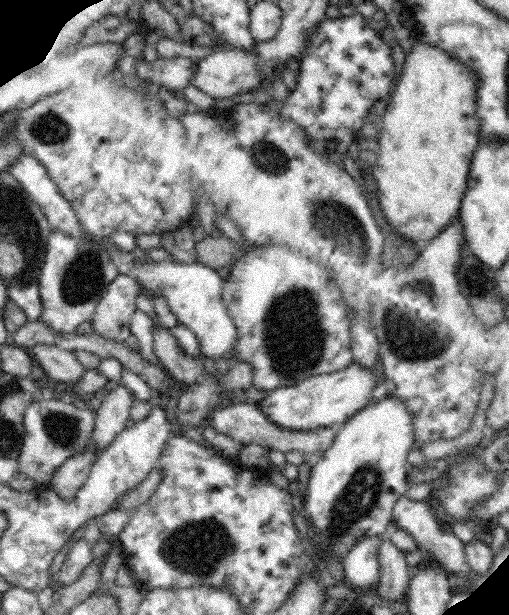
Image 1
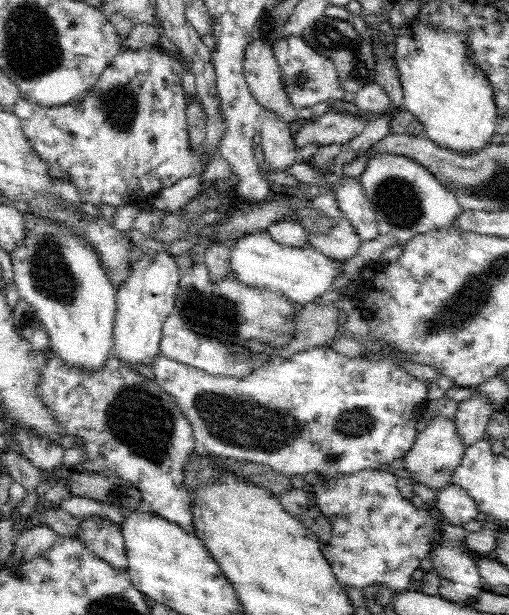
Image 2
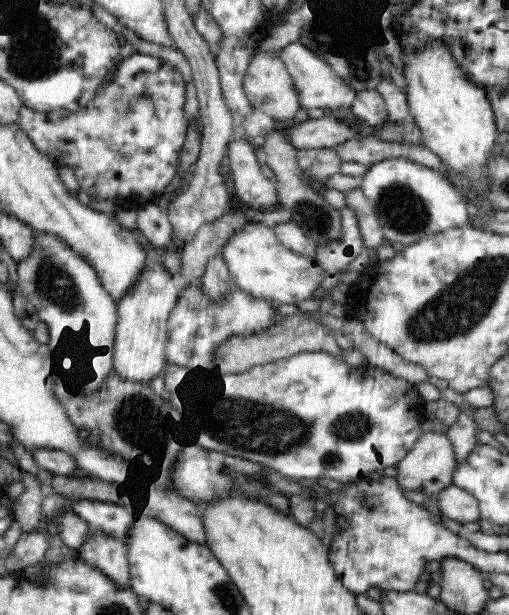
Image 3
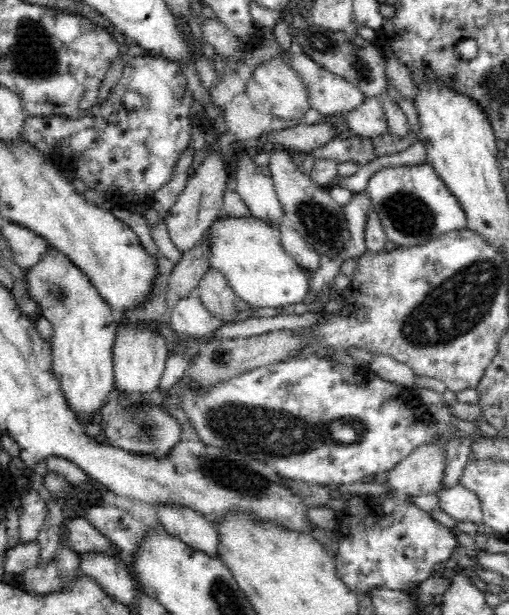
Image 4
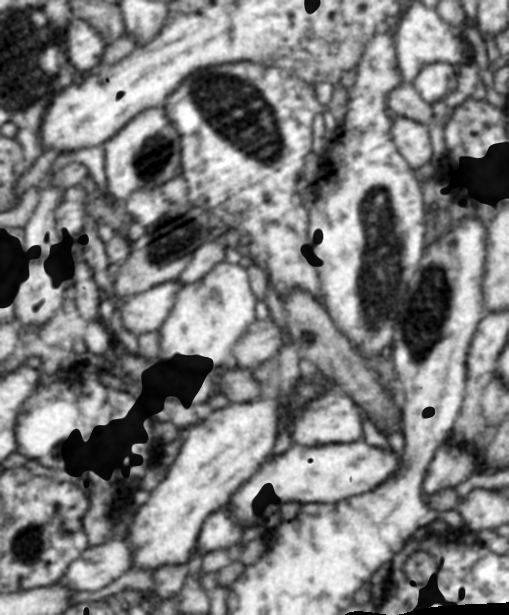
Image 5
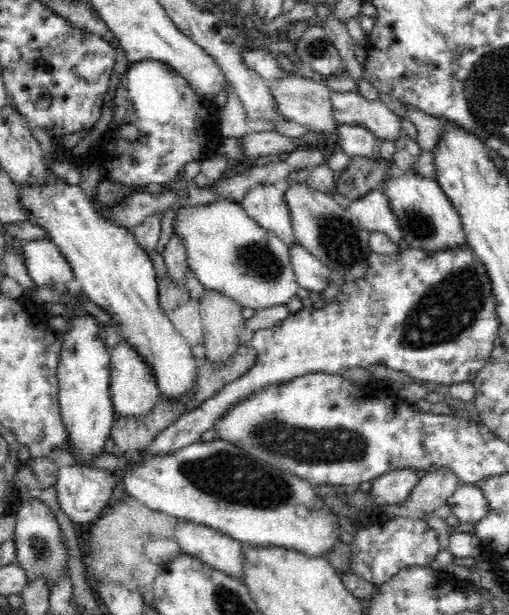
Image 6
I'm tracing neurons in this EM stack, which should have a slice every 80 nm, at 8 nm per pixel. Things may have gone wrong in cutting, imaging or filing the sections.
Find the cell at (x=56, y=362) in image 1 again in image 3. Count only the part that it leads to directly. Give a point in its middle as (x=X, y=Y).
(x=328, y=132)

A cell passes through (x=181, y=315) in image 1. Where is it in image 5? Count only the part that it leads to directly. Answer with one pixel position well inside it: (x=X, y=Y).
(x=210, y=314)

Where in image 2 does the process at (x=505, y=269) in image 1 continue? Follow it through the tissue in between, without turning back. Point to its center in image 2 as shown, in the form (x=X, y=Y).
(x=100, y=535)

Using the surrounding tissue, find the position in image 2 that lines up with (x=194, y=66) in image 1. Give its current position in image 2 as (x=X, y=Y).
(x=471, y=424)

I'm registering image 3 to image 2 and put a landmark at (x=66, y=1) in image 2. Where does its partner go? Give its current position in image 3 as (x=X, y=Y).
(x=66, y=1)

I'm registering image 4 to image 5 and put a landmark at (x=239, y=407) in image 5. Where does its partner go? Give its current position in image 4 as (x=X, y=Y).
(x=157, y=284)

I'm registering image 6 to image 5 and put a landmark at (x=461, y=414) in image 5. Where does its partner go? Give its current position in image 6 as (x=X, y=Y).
(x=131, y=504)

